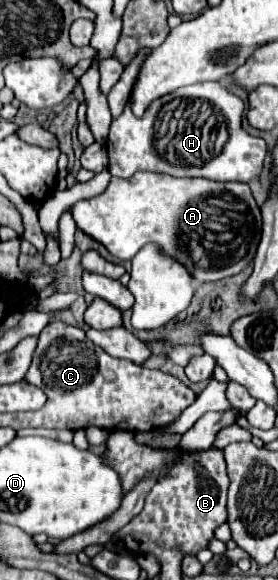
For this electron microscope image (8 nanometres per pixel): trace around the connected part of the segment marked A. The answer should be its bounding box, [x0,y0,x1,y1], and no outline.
[71,172,259,282]

